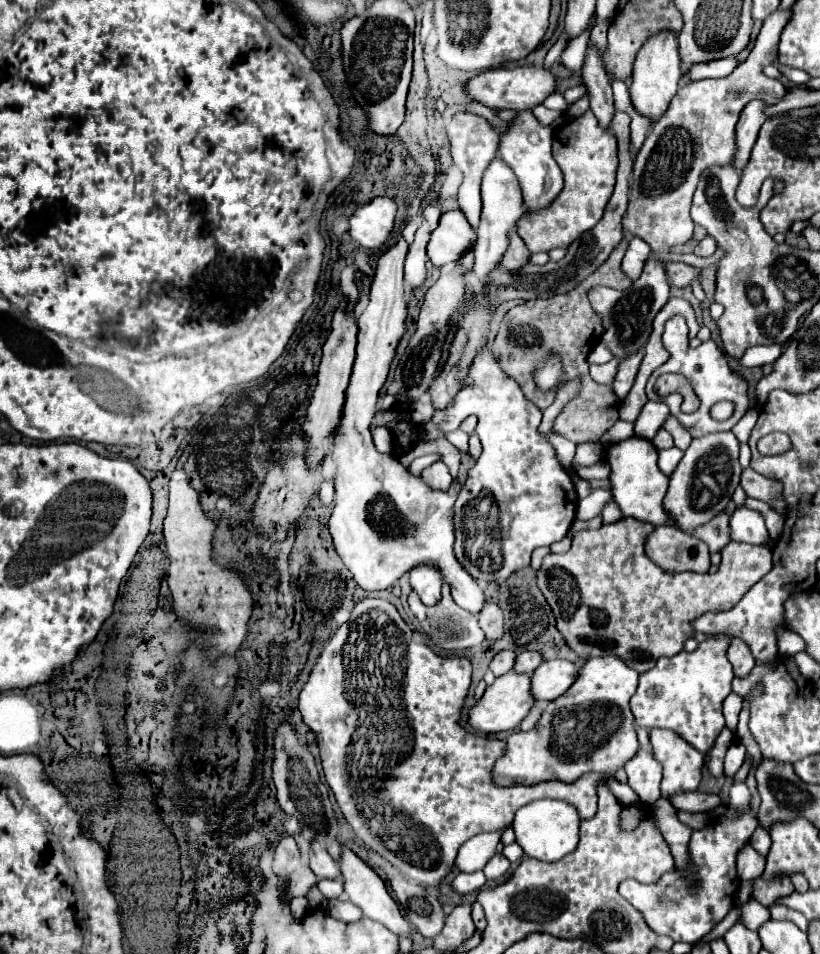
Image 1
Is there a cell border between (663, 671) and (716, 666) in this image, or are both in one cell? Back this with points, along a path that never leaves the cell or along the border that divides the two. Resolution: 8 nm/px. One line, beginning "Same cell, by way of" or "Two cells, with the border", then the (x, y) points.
Same cell, by way of (702, 674)

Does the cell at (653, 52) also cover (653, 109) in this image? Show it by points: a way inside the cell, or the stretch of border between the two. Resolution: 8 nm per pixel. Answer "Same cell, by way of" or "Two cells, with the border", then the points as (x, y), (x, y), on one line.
Same cell, by way of (662, 81)

